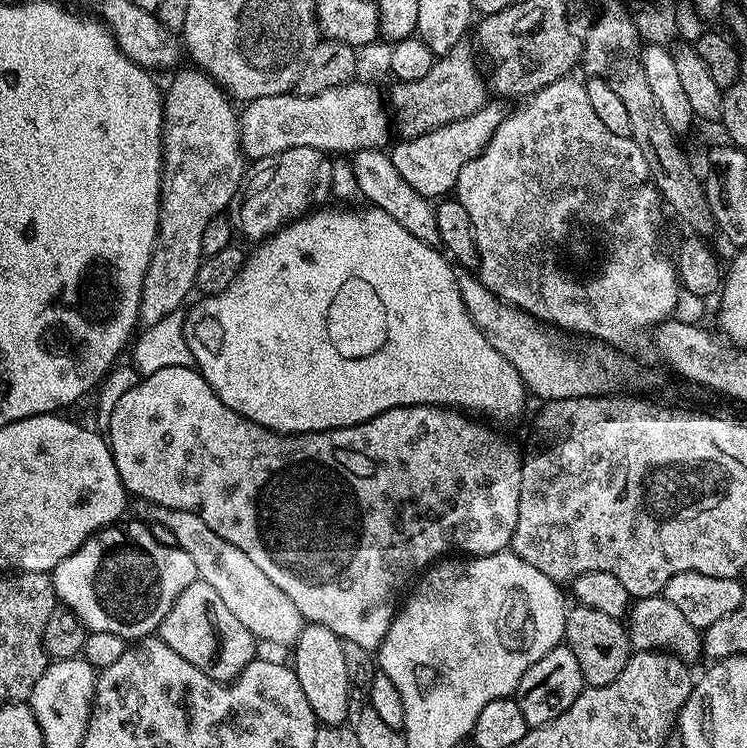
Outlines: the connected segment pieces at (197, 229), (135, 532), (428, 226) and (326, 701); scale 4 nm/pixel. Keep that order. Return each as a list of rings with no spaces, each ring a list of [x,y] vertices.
[[[188,66],[188,69],[185,70],[185,72],[180,72],[177,74],[176,77],[173,78],[172,81],[169,82],[168,84],[168,92],[167,88],[166,91],[163,93],[162,96],[162,103],[164,105],[164,128],[162,131],[162,135],[160,137],[160,150],[161,150],[161,158],[160,158],[160,180],[159,180],[159,217],[156,221],[156,233],[155,233],[155,244],[152,247],[152,257],[150,258],[150,262],[148,263],[148,269],[146,270],[146,274],[142,278],[142,284],[140,288],[138,289],[138,316],[141,321],[147,322],[148,324],[153,324],[154,322],[158,322],[162,318],[166,318],[167,316],[173,315],[177,311],[176,307],[179,306],[180,303],[183,302],[184,299],[187,298],[188,295],[193,295],[194,292],[194,285],[196,282],[196,270],[198,266],[200,265],[200,261],[202,259],[202,230],[206,228],[208,225],[209,221],[213,219],[215,216],[221,215],[225,211],[224,207],[227,206],[228,203],[231,202],[232,200],[232,195],[233,200],[234,197],[237,195],[239,186],[241,184],[241,179],[242,179],[242,166],[240,168],[240,164],[238,161],[236,161],[236,152],[238,156],[238,118],[237,115],[234,113],[234,108],[232,112],[233,105],[230,103],[229,97],[225,94],[224,90],[220,88],[219,85],[213,83],[211,79],[207,75],[205,75],[204,72],[197,70],[195,67]]]
[[[121,523],[119,526],[102,527],[85,537],[81,545],[78,546],[72,554],[66,558],[62,558],[62,562],[58,562],[58,566],[52,569],[50,577],[52,579],[52,591],[55,593],[57,601],[59,601],[67,611],[72,612],[88,632],[118,634],[126,642],[135,642],[151,637],[153,633],[159,629],[162,618],[166,618],[166,614],[170,614],[170,606],[174,606],[178,594],[182,594],[182,590],[186,590],[186,586],[193,584],[198,577],[194,570],[194,558],[190,558],[190,554],[186,554],[186,550],[177,548],[175,544],[158,542],[158,538],[154,538],[151,527],[145,526],[143,523],[140,523],[141,525],[123,524],[124,523]]]
[[[361,149],[355,155],[354,167],[357,191],[368,198],[367,201],[373,207],[380,208],[384,213],[390,214],[404,230],[409,230],[410,234],[414,235],[414,238],[418,238],[419,241],[426,242],[427,245],[437,249],[443,245],[433,203],[427,197],[418,194],[404,180],[394,166],[391,155],[381,149]]]
[[[308,624],[302,630],[300,639],[296,641],[294,651],[296,651],[294,671],[298,678],[298,686],[302,686],[302,694],[306,694],[306,702],[310,702],[317,721],[329,728],[347,725],[350,720],[348,707],[352,704],[354,687],[346,674],[341,638],[326,626]]]

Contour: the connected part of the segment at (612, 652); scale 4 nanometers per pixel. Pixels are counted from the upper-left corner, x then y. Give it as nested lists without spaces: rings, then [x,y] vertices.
[[[569,607],[564,618],[563,643],[572,651],[574,658],[578,658],[578,670],[582,670],[587,687],[610,686],[610,682],[622,674],[628,657],[634,651],[629,629],[625,625],[623,628],[620,620],[610,618],[610,614],[602,614],[602,610],[575,607]]]

